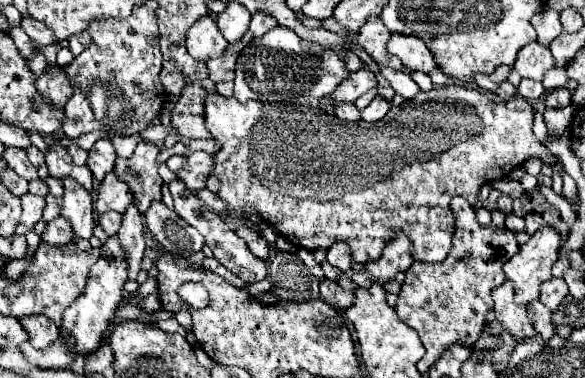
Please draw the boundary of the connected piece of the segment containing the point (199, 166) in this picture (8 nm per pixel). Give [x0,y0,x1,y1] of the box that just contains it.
[179,152,213,190]

